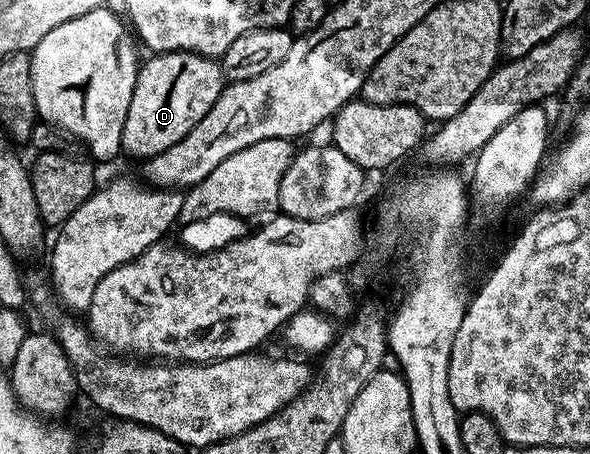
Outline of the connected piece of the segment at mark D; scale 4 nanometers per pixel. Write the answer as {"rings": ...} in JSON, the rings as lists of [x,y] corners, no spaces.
{"rings":[[[160,52],[149,57],[151,60],[141,65],[136,78],[136,86],[132,90],[132,102],[128,102],[128,118],[124,118],[124,134],[122,135],[122,152],[135,156],[139,162],[145,162],[151,156],[164,154],[168,146],[176,146],[180,138],[212,110],[216,98],[220,98],[224,87],[222,65],[217,59],[198,56],[195,52]]]}

